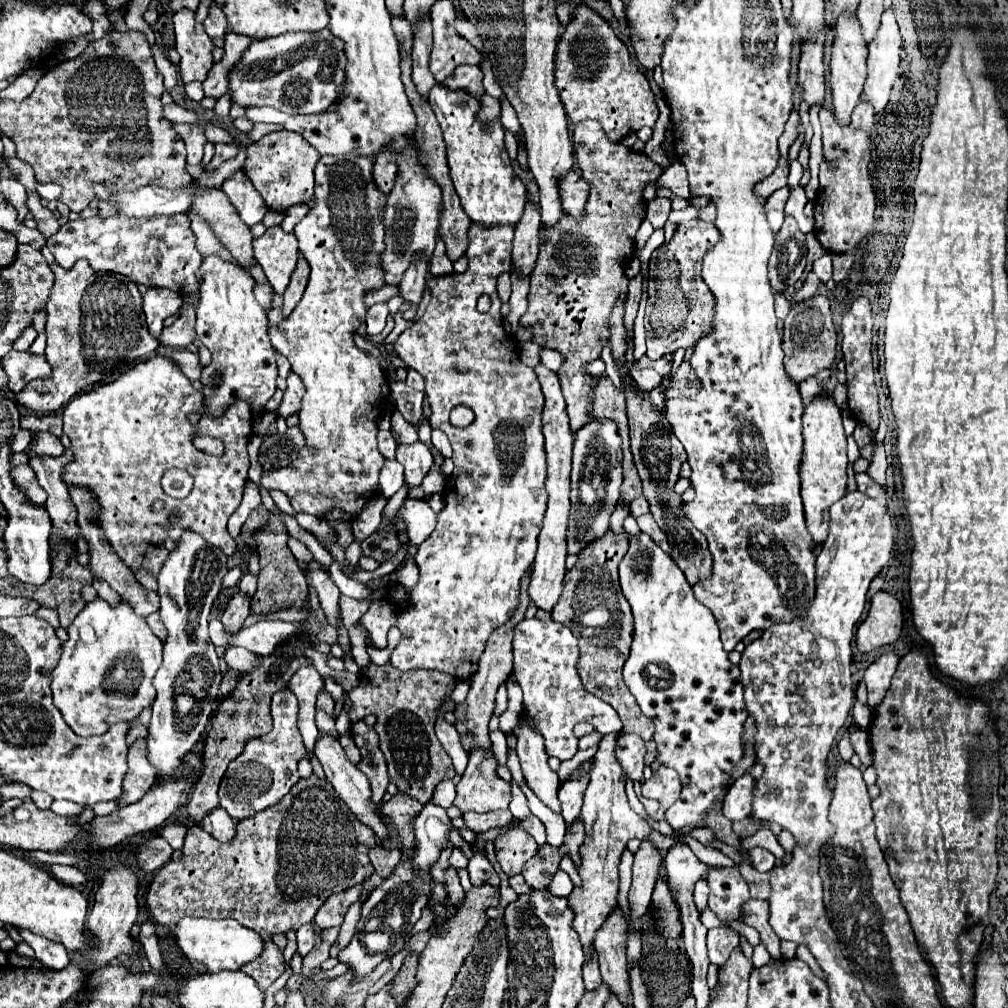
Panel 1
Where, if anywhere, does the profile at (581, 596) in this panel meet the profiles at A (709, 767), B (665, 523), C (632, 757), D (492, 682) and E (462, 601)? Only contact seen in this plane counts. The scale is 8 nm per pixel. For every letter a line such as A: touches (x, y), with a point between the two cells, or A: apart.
A: touches (623, 665)
B: apart
C: touches (636, 734)
D: apart
E: apart

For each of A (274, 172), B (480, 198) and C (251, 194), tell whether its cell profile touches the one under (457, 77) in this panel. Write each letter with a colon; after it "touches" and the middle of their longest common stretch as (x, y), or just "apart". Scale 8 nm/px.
A: apart
B: touches (461, 89)
C: apart

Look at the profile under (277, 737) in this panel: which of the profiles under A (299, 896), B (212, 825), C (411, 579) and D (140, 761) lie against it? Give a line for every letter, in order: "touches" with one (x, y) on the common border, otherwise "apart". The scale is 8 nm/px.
A: touches (269, 806)
B: touches (227, 813)
C: apart
D: apart

